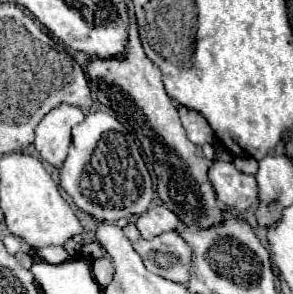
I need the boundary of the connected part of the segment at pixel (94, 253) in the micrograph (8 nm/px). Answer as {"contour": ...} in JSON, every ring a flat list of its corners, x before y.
{"contour":[[93,240,91,244,85,244,81,252,83,252,83,256,85,256,87,260,91,260,91,262,93,262,93,260,97,260,97,258,101,258,101,256,105,256,103,246,101,246,99,242,95,242,95,240]]}

